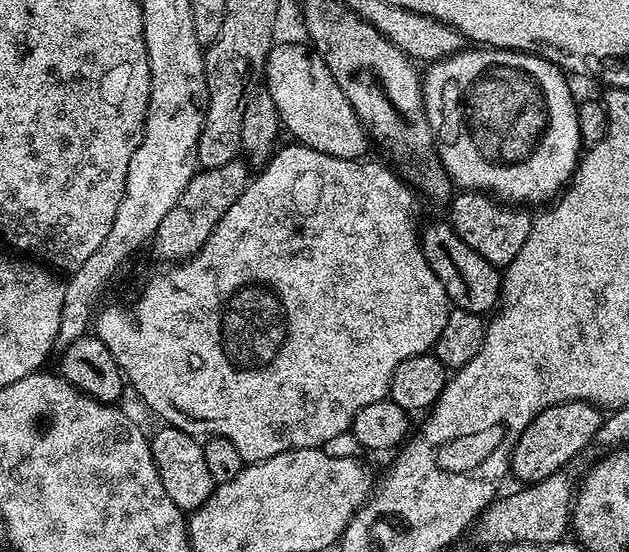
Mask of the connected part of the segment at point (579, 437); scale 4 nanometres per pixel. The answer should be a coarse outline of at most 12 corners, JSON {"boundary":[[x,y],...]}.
{"boundary":[[570,400],[541,410],[511,452],[510,475],[534,482],[592,447],[604,419]]}

